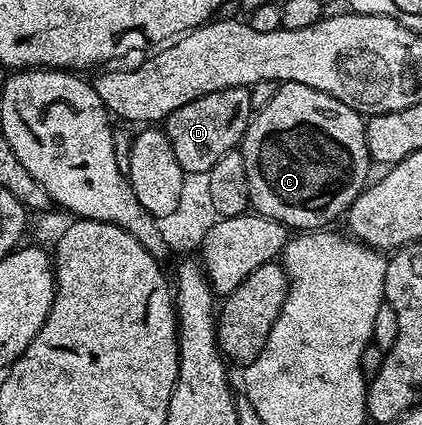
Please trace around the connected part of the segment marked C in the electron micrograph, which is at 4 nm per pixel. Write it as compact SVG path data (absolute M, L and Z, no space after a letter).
M294 81L278 84L275 97L252 114L239 146L247 163L250 206L261 216L275 219L293 231L321 231L332 226L329 224L348 210L370 180L365 122L366 118L347 107L347 103L315 87Z

